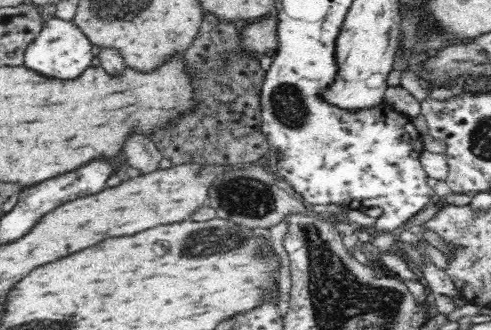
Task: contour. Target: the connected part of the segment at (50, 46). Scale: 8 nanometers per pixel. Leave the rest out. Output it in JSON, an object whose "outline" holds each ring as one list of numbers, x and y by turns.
{"outline":[[53,16,46,21,40,34,30,43,23,54,26,68,60,80,72,80,80,76,90,64,90,40,72,21,65,21]]}

